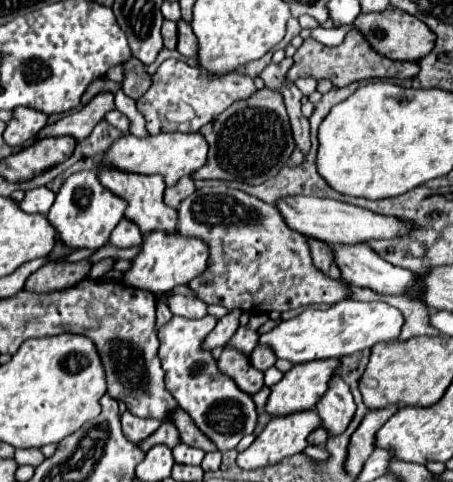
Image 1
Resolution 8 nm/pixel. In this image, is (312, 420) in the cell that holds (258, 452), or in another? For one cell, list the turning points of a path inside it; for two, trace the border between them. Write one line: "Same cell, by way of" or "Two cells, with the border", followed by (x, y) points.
Same cell, by way of (258, 447), (277, 443), (291, 435)

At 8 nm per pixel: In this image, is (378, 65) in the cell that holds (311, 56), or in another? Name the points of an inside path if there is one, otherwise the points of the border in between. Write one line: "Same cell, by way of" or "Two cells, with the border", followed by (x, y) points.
Same cell, by way of (344, 61)

